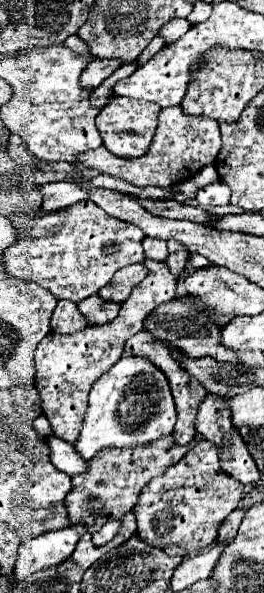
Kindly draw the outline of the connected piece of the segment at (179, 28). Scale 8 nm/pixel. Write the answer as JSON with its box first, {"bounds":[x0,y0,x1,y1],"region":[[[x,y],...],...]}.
{"bounds":[161,19,191,43],"region":[[[173,19],[161,29],[161,35],[165,37],[165,43],[173,43],[181,35],[185,35],[189,31],[189,27],[191,27],[191,23],[187,19]]]}

